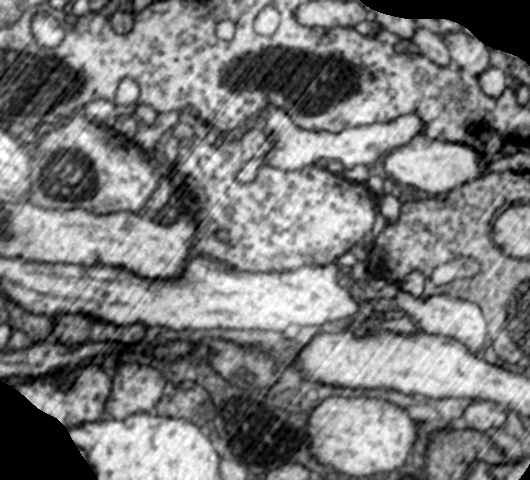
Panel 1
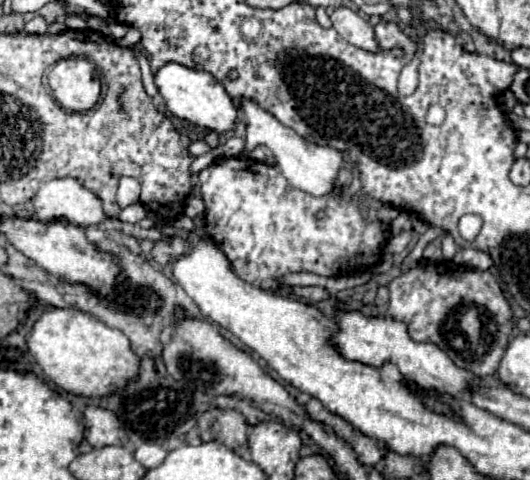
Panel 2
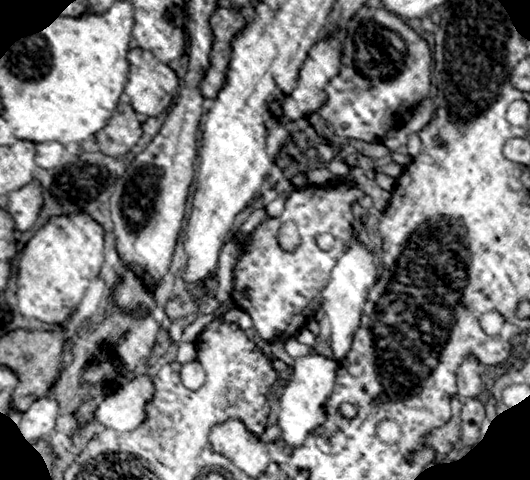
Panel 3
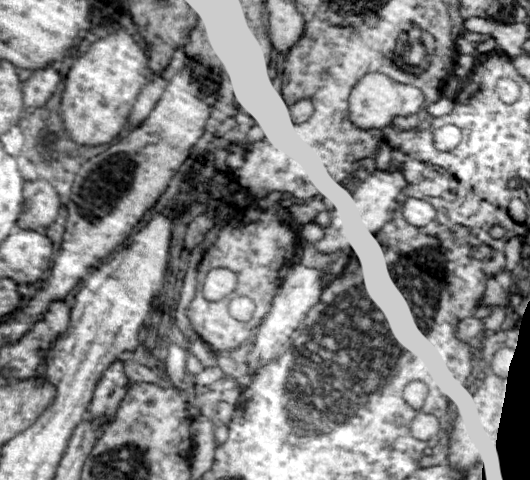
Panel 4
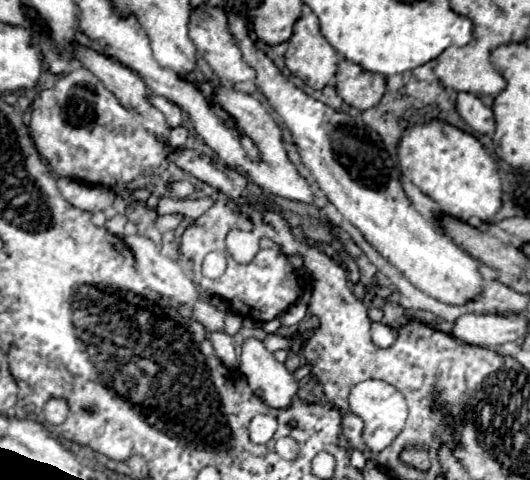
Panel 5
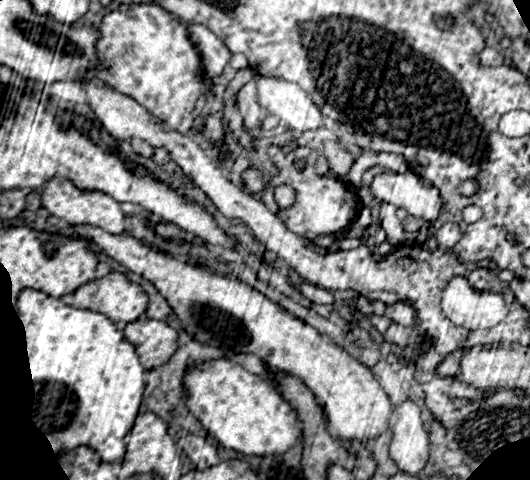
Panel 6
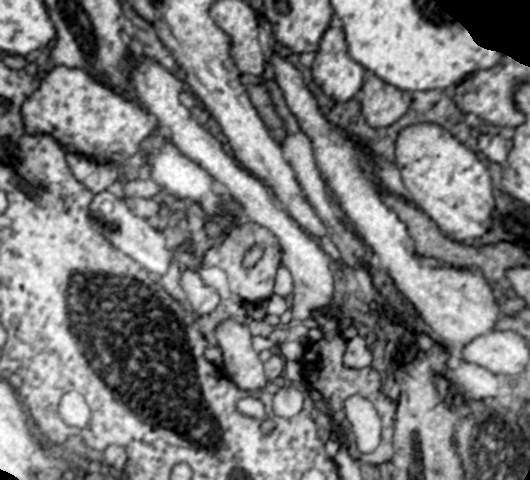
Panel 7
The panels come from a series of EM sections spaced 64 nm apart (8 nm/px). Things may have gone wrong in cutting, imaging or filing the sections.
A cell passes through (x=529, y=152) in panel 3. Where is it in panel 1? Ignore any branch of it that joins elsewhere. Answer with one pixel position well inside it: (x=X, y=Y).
(x=123, y=23)

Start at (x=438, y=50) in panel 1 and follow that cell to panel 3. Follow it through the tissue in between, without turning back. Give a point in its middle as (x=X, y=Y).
(x=443, y=439)

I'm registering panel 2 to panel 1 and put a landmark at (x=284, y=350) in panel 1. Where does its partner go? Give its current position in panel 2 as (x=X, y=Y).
(x=186, y=328)

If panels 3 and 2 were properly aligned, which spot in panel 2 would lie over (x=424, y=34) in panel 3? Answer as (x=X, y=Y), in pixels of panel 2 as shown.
(x=521, y=322)

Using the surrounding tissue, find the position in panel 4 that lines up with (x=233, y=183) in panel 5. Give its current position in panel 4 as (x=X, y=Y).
(x=160, y=305)

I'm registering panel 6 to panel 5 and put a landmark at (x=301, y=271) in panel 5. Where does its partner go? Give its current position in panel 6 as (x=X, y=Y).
(x=322, y=250)

